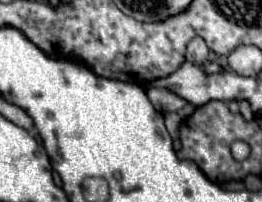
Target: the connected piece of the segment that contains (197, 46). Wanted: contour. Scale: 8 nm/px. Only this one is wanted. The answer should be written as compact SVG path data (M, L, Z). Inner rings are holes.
M194 37L190 43L188 43L188 49L186 49L186 59L190 63L196 63L196 65L204 65L208 61L208 47L204 43L204 39L200 37Z

